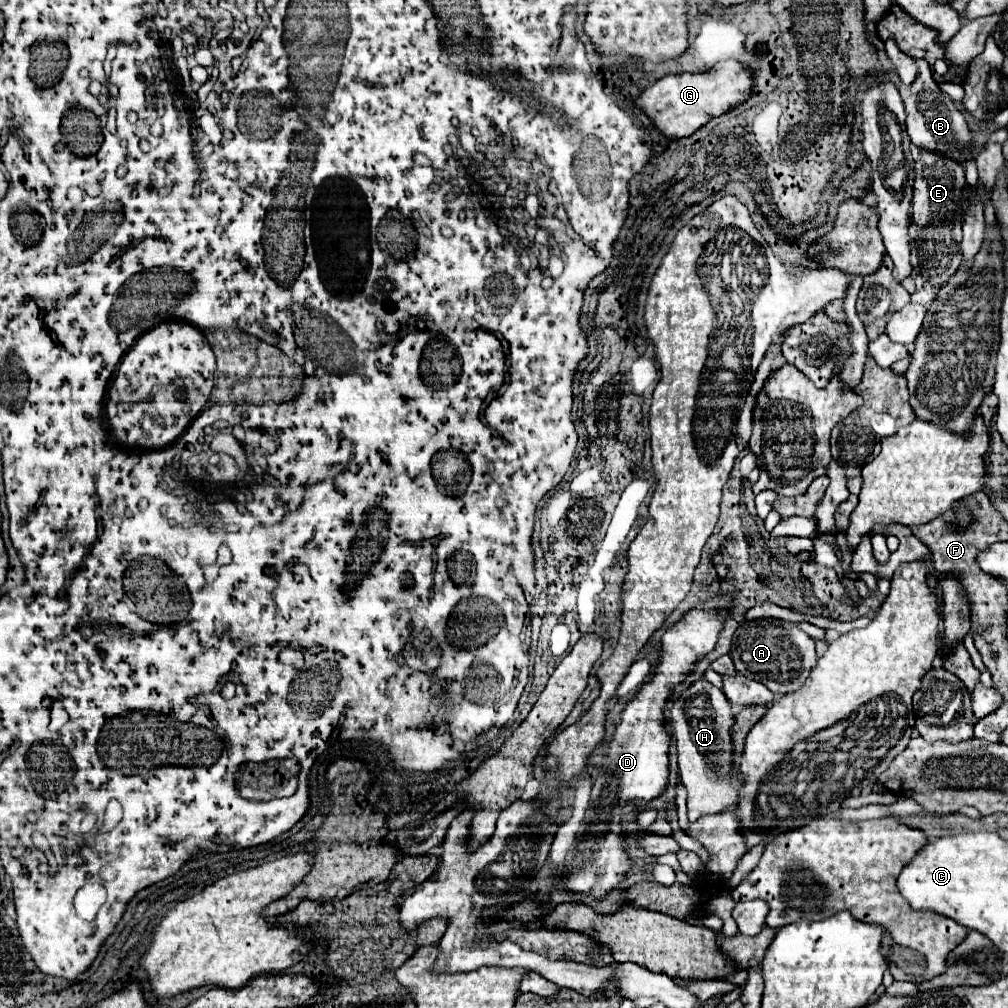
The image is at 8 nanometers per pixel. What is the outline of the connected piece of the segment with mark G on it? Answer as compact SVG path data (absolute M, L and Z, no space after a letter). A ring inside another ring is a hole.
M736 60L718 62L712 70L702 74L668 74L644 88L636 96L636 106L652 120L658 132L662 132L668 140L678 140L682 136L694 134L710 118L720 116L732 106L744 102L752 90L750 74L752 72Z

